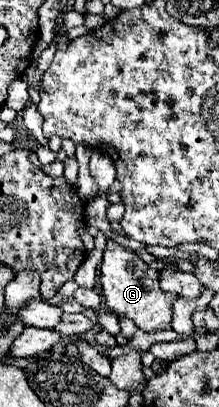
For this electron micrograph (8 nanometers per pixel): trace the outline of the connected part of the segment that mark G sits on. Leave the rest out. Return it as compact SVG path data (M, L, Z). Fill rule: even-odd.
M113 239L107 241L103 261L101 261L101 275L99 275L101 295L111 311L129 317L139 329L147 333L171 329L173 303L179 299L177 295L165 293L159 287L159 277L161 277L161 271L151 269L135 251L121 247Z

